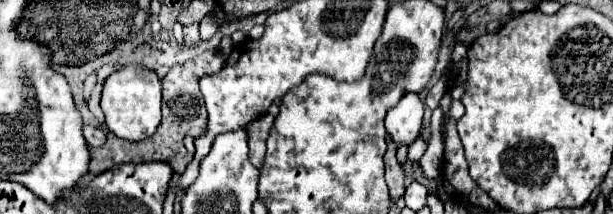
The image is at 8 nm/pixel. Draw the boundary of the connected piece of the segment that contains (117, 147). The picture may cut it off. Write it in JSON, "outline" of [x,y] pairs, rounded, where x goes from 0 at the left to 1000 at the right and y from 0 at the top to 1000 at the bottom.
{"outline":[[[334,238],[328,266],[318,266],[299,304],[285,304],[269,360],[266,360],[266,556],[263,584],[256,603],[256,621],[246,650],[227,659],[227,668],[214,668],[214,659],[201,659],[194,640],[188,640],[184,621],[175,621],[175,659],[168,687],[162,696],[148,696],[148,790],[142,799],[142,818],[129,846],[132,874],[139,874],[152,827],[158,827],[162,808],[181,790],[184,771],[197,771],[197,762],[246,762],[246,752],[269,752],[282,771],[285,808],[299,808],[302,799],[302,678],[299,678],[299,640],[312,631],[312,640],[325,640],[334,603],[338,603],[338,519],[334,519],[334,481],[328,463],[328,425],[325,425],[325,369],[338,341],[357,332],[357,313],[367,304],[367,276],[354,248],[354,238]]]}

